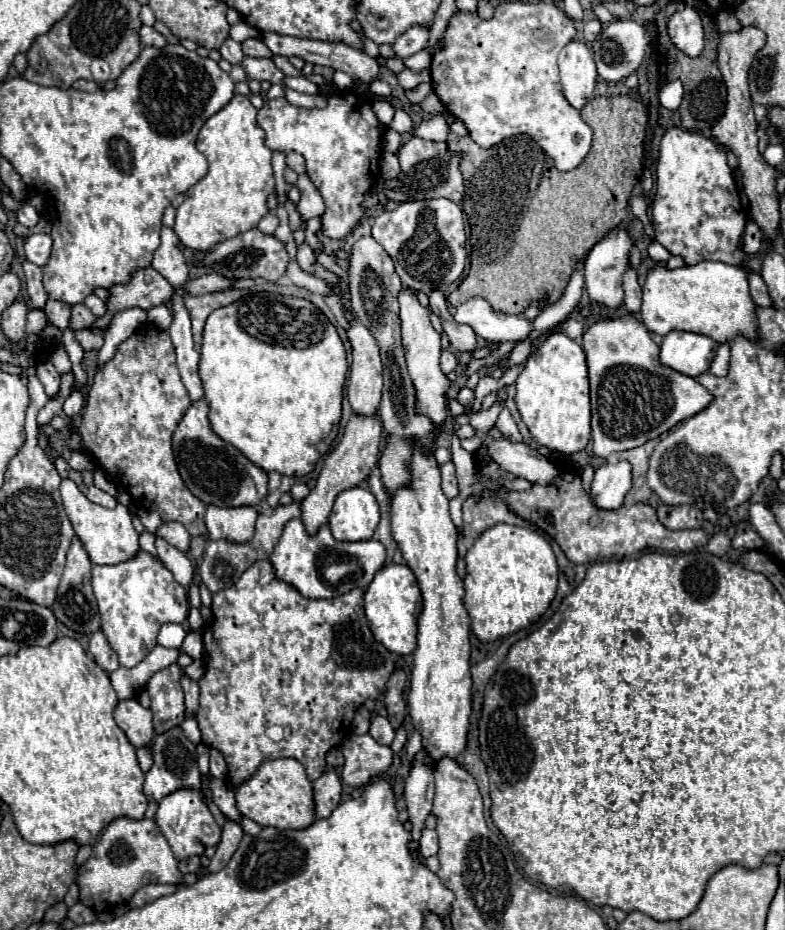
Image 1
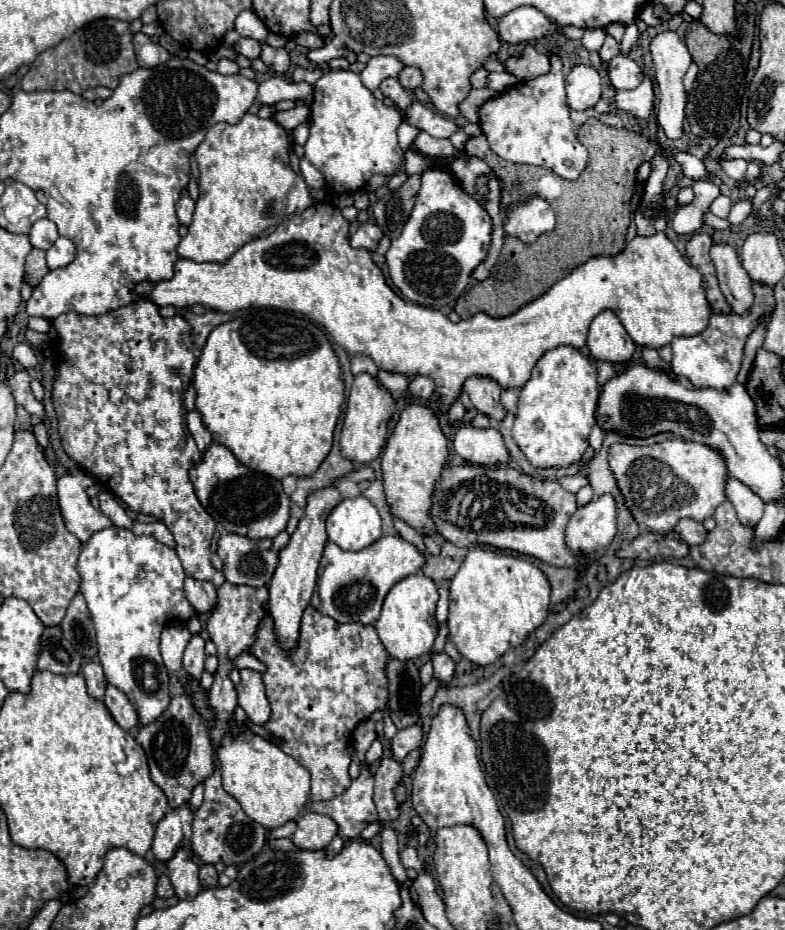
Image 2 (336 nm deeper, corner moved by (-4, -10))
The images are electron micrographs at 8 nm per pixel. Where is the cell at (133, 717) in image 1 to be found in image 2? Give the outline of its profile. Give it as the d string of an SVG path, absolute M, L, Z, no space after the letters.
M112 684L106 686L106 696L104 696L104 704L108 708L108 712L112 714L112 718L124 728L124 730L132 730L138 724L138 716L134 706L130 704L130 700L126 700L126 694L120 692L118 688L114 688Z

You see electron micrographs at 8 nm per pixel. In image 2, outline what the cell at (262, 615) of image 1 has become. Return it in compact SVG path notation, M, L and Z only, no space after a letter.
M308 606L302 616L298 646L292 652L280 650L270 616L260 622L250 652L268 666L262 678L272 704L272 716L264 728L282 738L282 750L310 772L310 800L340 796L352 780L348 776L350 756L346 748L356 724L388 704L384 672L388 652L378 640L376 630L358 622L340 624Z

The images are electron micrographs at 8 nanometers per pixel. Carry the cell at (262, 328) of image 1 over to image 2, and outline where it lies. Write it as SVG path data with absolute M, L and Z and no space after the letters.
M260 308L254 310L254 314L244 316L244 318L234 318L230 322L220 324L218 328L214 328L214 332L210 332L208 342L202 350L202 356L198 358L198 364L194 368L194 380L192 380L194 388L196 388L196 410L202 416L202 424L206 426L206 430L212 434L212 440L216 444L222 444L226 448L230 448L230 452L248 468L264 472L268 476L274 476L278 480L282 480L284 476L312 476L318 466L322 464L322 460L328 456L330 448L332 448L332 432L334 426L338 422L340 410L342 410L342 402L344 402L344 382L340 378L340 362L330 346L330 342L326 340L326 336L310 322L302 320L302 316L290 314L290 312L282 312L282 310L270 310L270 308Z

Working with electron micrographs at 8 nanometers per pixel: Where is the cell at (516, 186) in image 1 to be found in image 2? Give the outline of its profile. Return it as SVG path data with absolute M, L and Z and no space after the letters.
M598 118L584 122L576 138L580 144L590 148L590 164L586 164L580 178L574 182L562 180L554 172L538 166L502 160L490 150L484 134L466 142L466 154L482 158L496 172L496 176L502 178L502 206L522 200L526 194L538 194L552 204L556 212L556 228L548 234L542 234L536 244L522 244L518 238L508 236L498 264L490 272L490 278L476 284L458 298L454 310L460 318L470 318L476 312L484 312L492 318L510 316L548 292L556 280L566 278L588 258L614 256L624 250L626 230L630 226L628 204L636 186L636 168L644 160L654 158L656 142L624 128L610 128Z

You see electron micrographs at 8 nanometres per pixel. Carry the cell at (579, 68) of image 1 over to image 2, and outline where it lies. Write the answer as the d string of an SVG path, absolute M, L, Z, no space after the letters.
M578 64L566 76L566 96L572 110L592 108L600 100L600 74L592 66Z

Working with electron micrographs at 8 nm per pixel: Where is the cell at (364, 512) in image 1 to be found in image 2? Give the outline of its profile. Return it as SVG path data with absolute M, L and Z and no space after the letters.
M346 498L326 518L326 532L340 548L362 550L382 536L382 520L368 498Z

